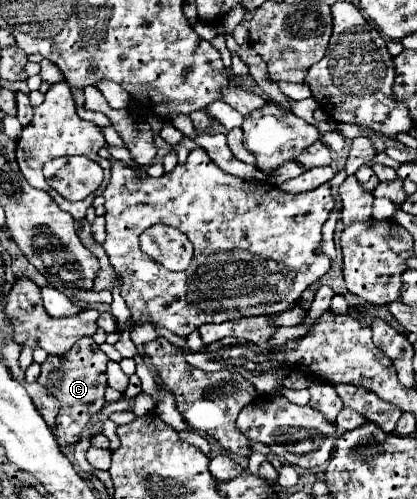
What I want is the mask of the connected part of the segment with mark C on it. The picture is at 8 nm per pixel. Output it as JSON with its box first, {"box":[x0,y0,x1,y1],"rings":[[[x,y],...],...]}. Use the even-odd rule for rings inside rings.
{"box":[38,338,110,448],"rings":[[[92,338],[78,340],[66,354],[62,356],[48,356],[48,360],[42,364],[42,372],[38,376],[38,382],[54,394],[60,402],[60,414],[58,414],[58,426],[56,426],[56,440],[62,448],[72,446],[80,440],[80,434],[84,426],[90,422],[90,418],[102,410],[104,406],[104,390],[106,390],[106,364],[110,358],[100,350],[100,346]]]}

